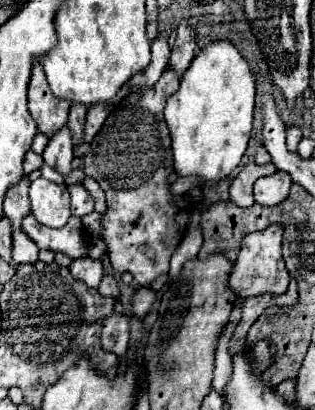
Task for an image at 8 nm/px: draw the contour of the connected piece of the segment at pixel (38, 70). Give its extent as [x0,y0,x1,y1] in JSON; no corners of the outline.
[28,60,70,136]

